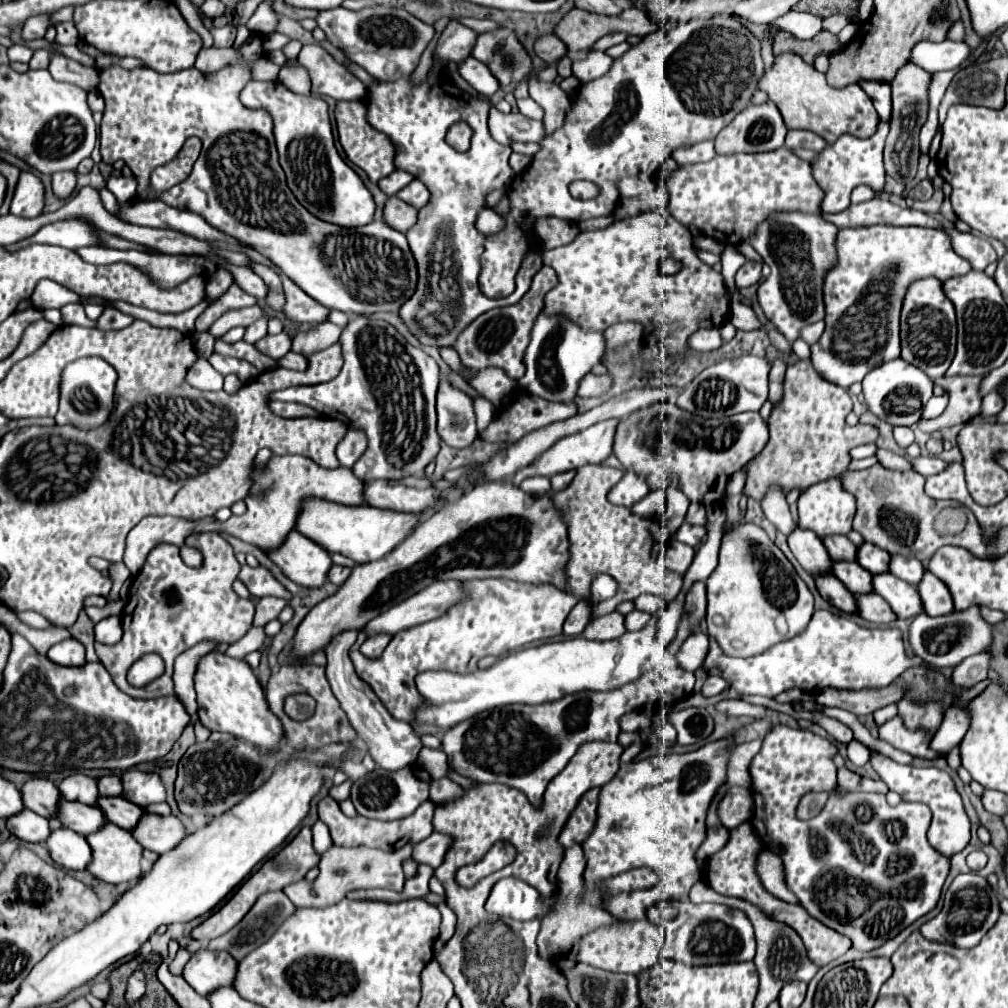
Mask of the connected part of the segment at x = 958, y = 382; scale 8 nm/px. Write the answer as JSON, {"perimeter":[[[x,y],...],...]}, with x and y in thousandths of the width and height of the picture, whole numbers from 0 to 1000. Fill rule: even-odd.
{"perimeter":[[[934,374],[928,376],[928,382],[936,384],[941,390],[941,402],[930,416],[912,418],[912,426],[918,430],[928,430],[938,424],[955,422],[973,410],[973,378],[975,374]]]}

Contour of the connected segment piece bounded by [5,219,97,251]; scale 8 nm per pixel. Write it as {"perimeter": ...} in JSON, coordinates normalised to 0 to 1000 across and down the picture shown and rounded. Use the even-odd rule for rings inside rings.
{"perimeter":[[[68,217],[68,219],[57,219],[57,221],[49,221],[45,225],[41,225],[35,233],[19,239],[12,243],[5,244],[9,249],[17,249],[23,247],[27,243],[33,241],[45,241],[45,243],[59,243],[59,245],[66,245],[66,247],[78,247],[78,245],[88,245],[88,243],[96,243],[96,235],[92,231],[92,225],[84,219],[78,217]]]}

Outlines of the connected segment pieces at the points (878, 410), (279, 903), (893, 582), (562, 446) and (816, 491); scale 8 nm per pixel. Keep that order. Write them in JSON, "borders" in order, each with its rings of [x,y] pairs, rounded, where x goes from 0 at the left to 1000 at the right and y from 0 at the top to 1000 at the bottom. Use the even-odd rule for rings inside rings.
{"borders":[[[[896,356],[880,358],[868,368],[864,368],[856,376],[856,392],[862,408],[870,412],[872,416],[884,420],[884,422],[906,422],[912,418],[912,410],[918,404],[918,400],[926,392],[926,378],[910,364],[898,360]]],[[[271,884],[271,886],[263,886],[255,892],[255,896],[249,900],[249,904],[241,910],[239,916],[235,916],[229,924],[225,924],[223,928],[211,932],[207,936],[207,941],[213,943],[225,943],[231,947],[233,953],[239,953],[243,947],[247,947],[251,941],[255,941],[259,936],[263,936],[273,924],[275,920],[293,904],[293,898],[287,896],[287,890],[281,884]]],[[[884,568],[866,570],[866,586],[882,598],[882,602],[892,614],[908,612],[914,608],[914,594],[910,582],[890,574]]],[[[604,416],[604,418],[596,418],[584,426],[578,426],[566,434],[561,434],[557,438],[553,438],[547,445],[543,445],[529,461],[523,461],[521,465],[515,465],[507,475],[509,479],[517,479],[523,473],[531,473],[531,471],[539,471],[539,473],[547,473],[553,469],[561,469],[566,465],[574,465],[576,461],[592,461],[598,459],[606,447],[608,447],[608,434],[610,434],[610,424],[612,424],[614,416]]],[[[834,475],[811,479],[793,493],[793,521],[818,531],[840,531],[848,511],[848,495],[836,485]]]]}

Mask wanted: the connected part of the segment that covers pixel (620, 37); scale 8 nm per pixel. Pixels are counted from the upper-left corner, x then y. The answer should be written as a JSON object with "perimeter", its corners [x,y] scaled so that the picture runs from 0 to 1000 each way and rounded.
{"perimeter":[[[606,33],[594,39],[594,41],[588,45],[588,49],[600,51],[600,49],[604,49],[604,47],[612,45],[612,43],[618,43],[620,39],[622,39],[622,35],[620,35],[620,33]]]}

